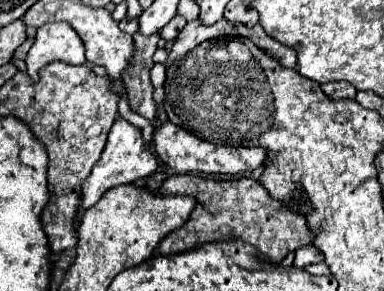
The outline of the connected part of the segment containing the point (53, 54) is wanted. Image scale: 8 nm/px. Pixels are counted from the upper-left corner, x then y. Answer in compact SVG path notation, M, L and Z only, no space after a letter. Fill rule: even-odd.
M47 23L37 29L37 37L33 47L27 53L27 73L31 79L37 79L39 71L53 63L53 61L67 61L71 65L85 65L85 45L77 33L73 33L71 25L61 23Z

